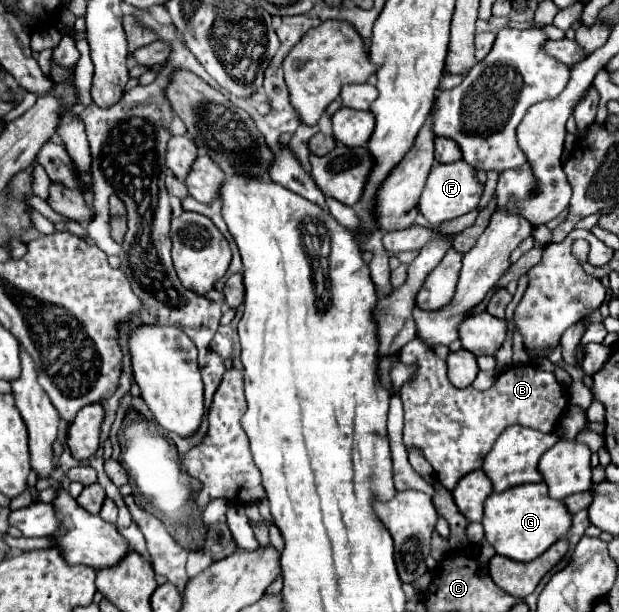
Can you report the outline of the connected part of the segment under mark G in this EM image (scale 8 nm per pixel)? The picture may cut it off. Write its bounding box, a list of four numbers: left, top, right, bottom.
[484,482,572,562]

